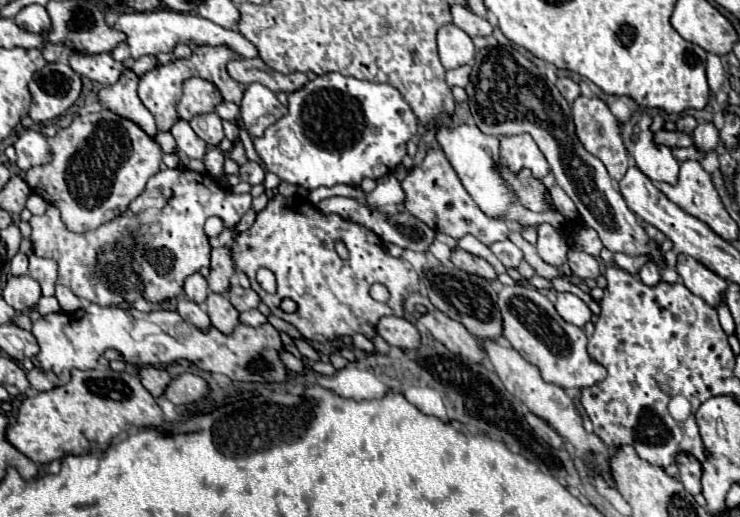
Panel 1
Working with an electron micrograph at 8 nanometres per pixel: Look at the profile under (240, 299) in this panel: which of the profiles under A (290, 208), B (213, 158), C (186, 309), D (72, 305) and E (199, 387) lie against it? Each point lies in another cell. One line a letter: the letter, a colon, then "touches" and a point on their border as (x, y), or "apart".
A: touches (256, 292)
B: apart
C: apart
D: apart
E: apart

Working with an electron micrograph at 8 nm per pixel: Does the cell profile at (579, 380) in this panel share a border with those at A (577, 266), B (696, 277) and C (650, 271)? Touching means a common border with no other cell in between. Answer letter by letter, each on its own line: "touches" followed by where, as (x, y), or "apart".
A: apart
B: apart
C: apart

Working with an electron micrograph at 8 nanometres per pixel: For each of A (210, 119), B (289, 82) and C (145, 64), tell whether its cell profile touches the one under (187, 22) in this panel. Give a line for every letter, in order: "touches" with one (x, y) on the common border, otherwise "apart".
A: apart
B: touches (246, 57)
C: touches (142, 56)

